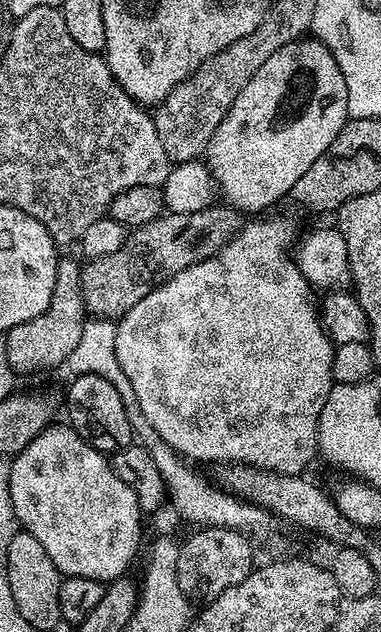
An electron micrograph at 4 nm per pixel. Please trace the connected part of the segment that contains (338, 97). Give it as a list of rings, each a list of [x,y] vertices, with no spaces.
[[[315,39],[286,43],[286,47],[274,51],[274,55],[270,55],[270,59],[254,71],[254,79],[242,87],[238,99],[234,99],[230,111],[222,123],[218,123],[214,139],[210,139],[206,164],[212,171],[219,196],[244,215],[260,215],[271,210],[268,209],[271,205],[278,204],[283,197],[291,194],[294,183],[298,183],[298,179],[310,171],[314,159],[321,157],[326,147],[334,143],[347,120],[346,79],[342,79],[342,71],[331,51]]]

